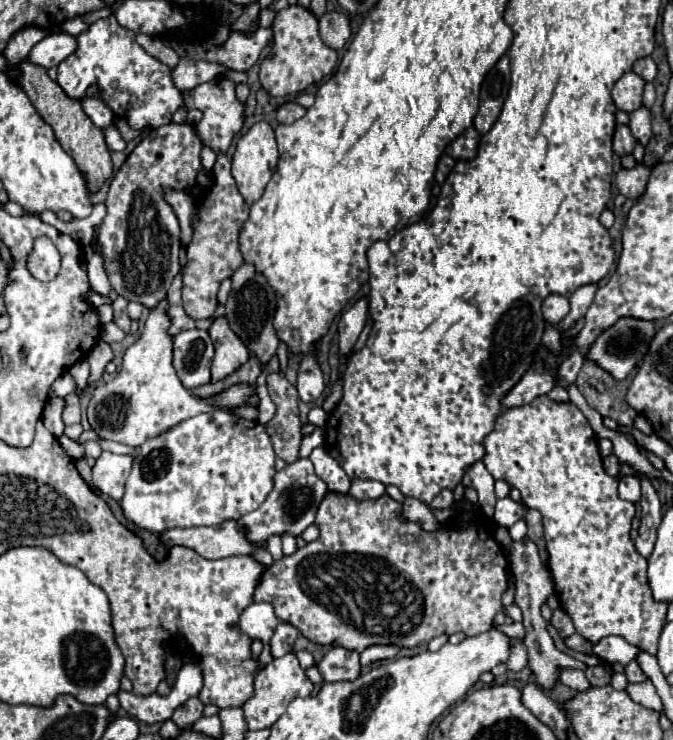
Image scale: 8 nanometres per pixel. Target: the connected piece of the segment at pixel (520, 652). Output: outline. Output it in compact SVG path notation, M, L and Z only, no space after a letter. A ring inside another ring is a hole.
M519 640L519 642L515 642L515 644L511 646L511 656L509 656L509 660L507 660L507 668L513 670L513 672L519 672L519 670L525 668L525 666L527 666L527 648L525 648L525 644Z

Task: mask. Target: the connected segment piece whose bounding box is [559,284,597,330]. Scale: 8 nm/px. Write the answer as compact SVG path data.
M585 284L581 288L577 288L571 296L569 296L569 304L571 304L571 312L563 318L563 322L559 324L559 330L565 330L569 326L573 326L581 316L585 316L587 308L593 302L593 296L597 292L597 284Z

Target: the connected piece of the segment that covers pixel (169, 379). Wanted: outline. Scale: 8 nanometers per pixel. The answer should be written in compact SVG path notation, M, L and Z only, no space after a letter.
M163 298L155 308L151 308L137 342L127 348L119 374L111 382L101 384L101 388L99 384L93 388L87 406L87 418L91 428L101 438L139 448L147 438L157 436L191 416L217 410L215 406L195 398L177 378L177 372L171 364L173 336L169 334L169 326L169 300Z

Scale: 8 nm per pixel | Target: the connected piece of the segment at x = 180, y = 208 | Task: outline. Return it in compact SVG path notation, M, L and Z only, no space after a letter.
M169 190L165 194L165 198L179 218L181 244L183 244L183 248L187 248L187 244L191 242L191 232L195 232L195 226L193 226L193 222L195 222L195 200L193 200L191 194L175 192L175 190Z

